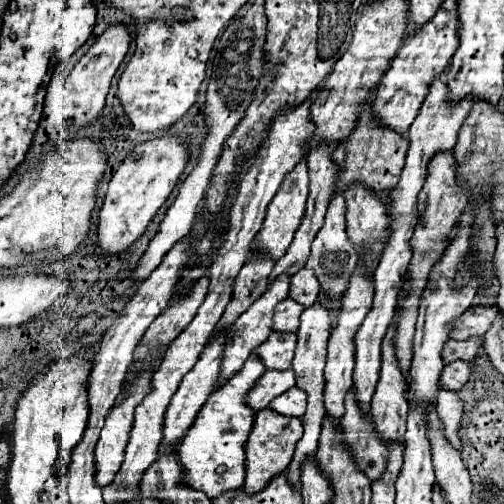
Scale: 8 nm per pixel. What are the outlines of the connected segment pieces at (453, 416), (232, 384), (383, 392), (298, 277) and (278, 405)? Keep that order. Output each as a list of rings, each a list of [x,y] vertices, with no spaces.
[[[440,389],[438,391],[438,415],[440,415],[440,421],[444,423],[444,433],[448,437],[448,441],[456,447],[456,449],[462,449],[462,443],[458,439],[458,429],[460,429],[460,421],[462,421],[462,403],[460,403],[460,397],[456,391],[446,391],[446,389]]]
[[[250,355],[240,373],[236,373],[230,381],[226,381],[208,397],[186,437],[178,445],[178,459],[182,471],[186,473],[186,485],[206,493],[210,499],[230,489],[240,489],[244,485],[244,447],[256,417],[256,411],[246,405],[246,395],[264,371],[266,369],[258,361],[258,357]]]
[[[396,311],[394,323],[388,329],[384,343],[382,343],[382,369],[380,369],[380,379],[376,385],[376,393],[372,399],[372,411],[370,417],[374,417],[374,427],[378,429],[378,435],[382,437],[382,441],[402,441],[404,431],[406,431],[406,415],[408,415],[408,401],[404,397],[404,389],[406,389],[406,379],[398,367],[396,355],[394,355],[394,345],[392,345],[392,337],[394,337],[394,325],[398,321],[400,313]]]
[[[300,269],[292,279],[290,279],[290,293],[288,297],[298,301],[304,307],[314,305],[314,301],[320,295],[320,283],[314,277],[314,273],[310,269]]]
[[[292,387],[290,391],[272,399],[268,407],[286,417],[302,417],[306,411],[306,393],[298,387]]]

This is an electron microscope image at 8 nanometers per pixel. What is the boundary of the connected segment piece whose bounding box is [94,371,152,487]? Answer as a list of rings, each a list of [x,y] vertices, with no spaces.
[[[150,371],[140,373],[140,377],[130,387],[130,397],[114,405],[114,409],[106,417],[106,425],[94,449],[94,465],[96,465],[94,479],[98,481],[100,487],[106,487],[114,479],[124,461],[124,449],[128,445],[134,421],[134,409],[150,391],[150,377],[152,377]]]

